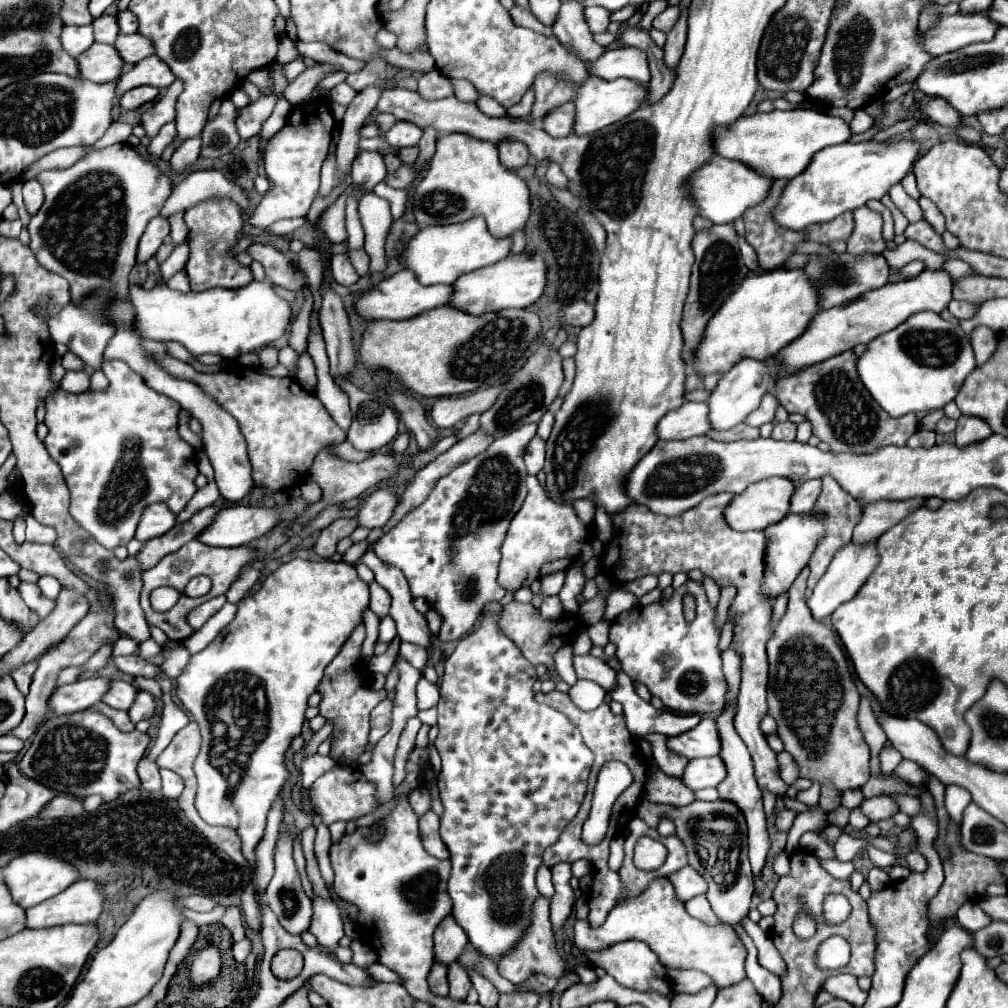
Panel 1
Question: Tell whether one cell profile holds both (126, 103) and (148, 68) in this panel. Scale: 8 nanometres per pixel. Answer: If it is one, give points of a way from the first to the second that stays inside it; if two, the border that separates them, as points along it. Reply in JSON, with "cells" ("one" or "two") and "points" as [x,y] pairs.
{"cells":"two","points":[[119,96],[123,96],[127,91],[130,91],[135,87],[142,87],[143,85],[158,87],[160,90]]}

